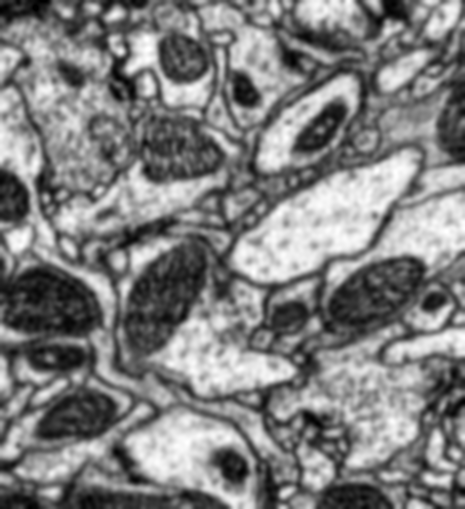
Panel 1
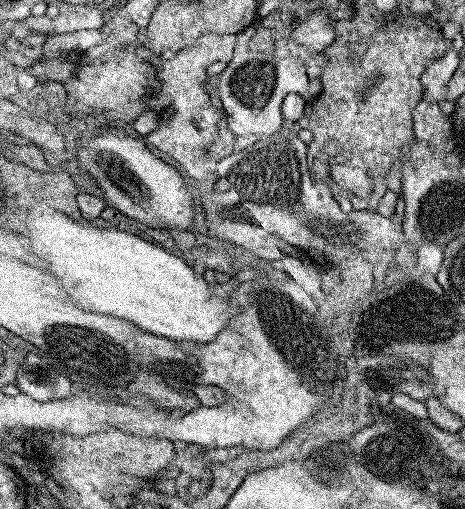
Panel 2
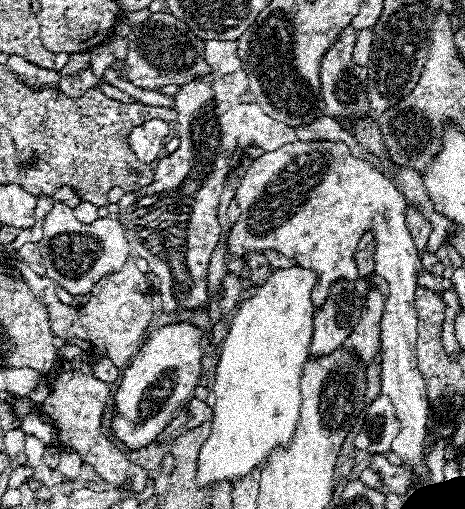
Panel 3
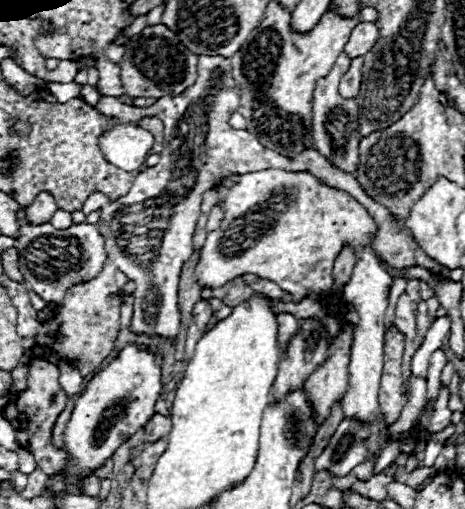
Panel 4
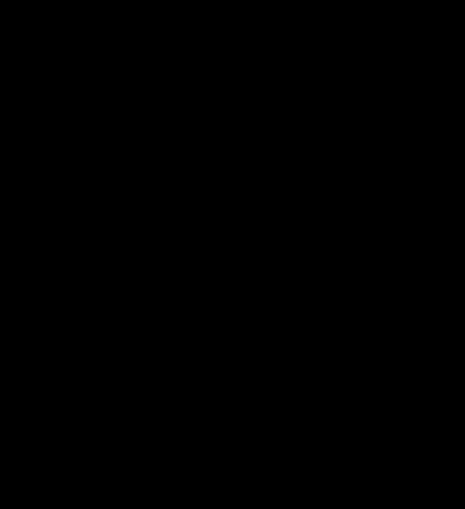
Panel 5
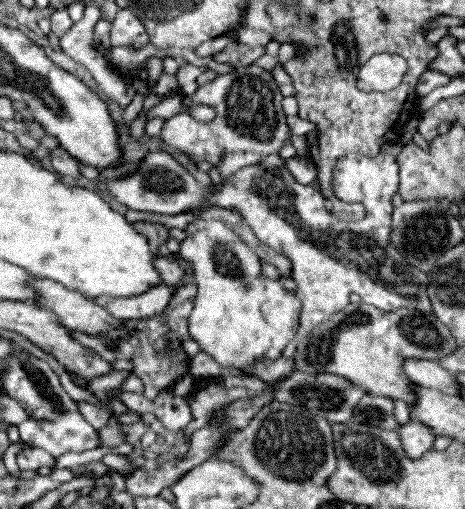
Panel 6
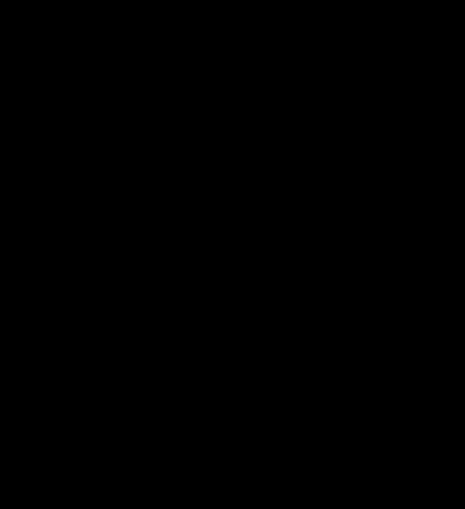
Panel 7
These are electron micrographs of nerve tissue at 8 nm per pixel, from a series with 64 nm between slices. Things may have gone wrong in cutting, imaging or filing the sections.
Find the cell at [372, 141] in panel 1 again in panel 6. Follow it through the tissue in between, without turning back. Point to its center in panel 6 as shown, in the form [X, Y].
[67, 166]

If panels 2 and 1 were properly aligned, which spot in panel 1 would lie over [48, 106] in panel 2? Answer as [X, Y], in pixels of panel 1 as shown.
[400, 38]

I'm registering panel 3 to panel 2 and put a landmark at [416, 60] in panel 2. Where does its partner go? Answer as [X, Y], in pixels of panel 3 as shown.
[21, 98]

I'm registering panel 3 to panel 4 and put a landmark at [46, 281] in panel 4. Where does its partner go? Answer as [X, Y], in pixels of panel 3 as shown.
[74, 277]

